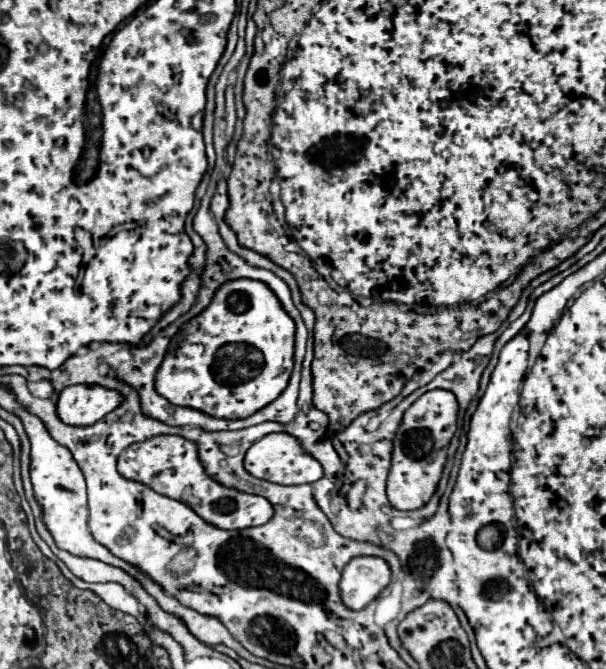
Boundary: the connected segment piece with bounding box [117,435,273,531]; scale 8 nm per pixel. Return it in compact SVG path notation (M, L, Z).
M157 435L157 437L151 437L147 441L141 441L141 443L133 443L129 445L117 459L117 471L121 477L125 479L131 479L131 481L137 481L137 483L143 483L147 487L151 487L155 493L159 495L165 495L165 497L171 497L171 499L177 499L177 501L183 501L187 507L195 509L195 513L209 525L217 527L217 529L225 529L225 531L233 531L233 529L247 529L247 527L259 527L259 525L265 525L271 517L273 517L273 507L271 503L265 499L265 497L259 497L259 495L247 495L247 493L241 493L241 491L235 491L235 489L227 489L223 485L219 485L217 481L213 481L205 471L203 471L203 465L199 463L199 457L197 457L197 445L179 437L179 435Z

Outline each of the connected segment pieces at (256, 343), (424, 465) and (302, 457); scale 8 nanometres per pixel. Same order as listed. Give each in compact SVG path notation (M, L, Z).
M225 281L207 309L171 339L155 375L155 389L171 405L191 407L219 419L247 419L287 387L294 366L295 323L261 281Z
M433 389L421 395L405 411L401 427L393 439L393 461L387 479L387 497L395 509L419 509L433 497L447 459L447 445L457 429L458 409L457 399L451 391Z
M271 433L263 439L255 441L249 451L245 453L245 469L257 477L265 479L277 485L303 485L303 483L315 483L323 477L323 469L319 461L315 461L311 455L303 453L297 439L287 433Z

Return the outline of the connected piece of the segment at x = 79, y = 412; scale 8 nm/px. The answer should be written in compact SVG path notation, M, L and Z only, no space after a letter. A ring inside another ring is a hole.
M73 385L65 387L57 399L57 417L75 427L87 427L103 419L115 407L119 407L123 397L99 385Z

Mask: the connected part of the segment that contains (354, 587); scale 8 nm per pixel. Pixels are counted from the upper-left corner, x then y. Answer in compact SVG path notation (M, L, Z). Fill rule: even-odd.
M379 557L351 559L341 575L339 591L347 609L361 611L389 585L389 565Z

